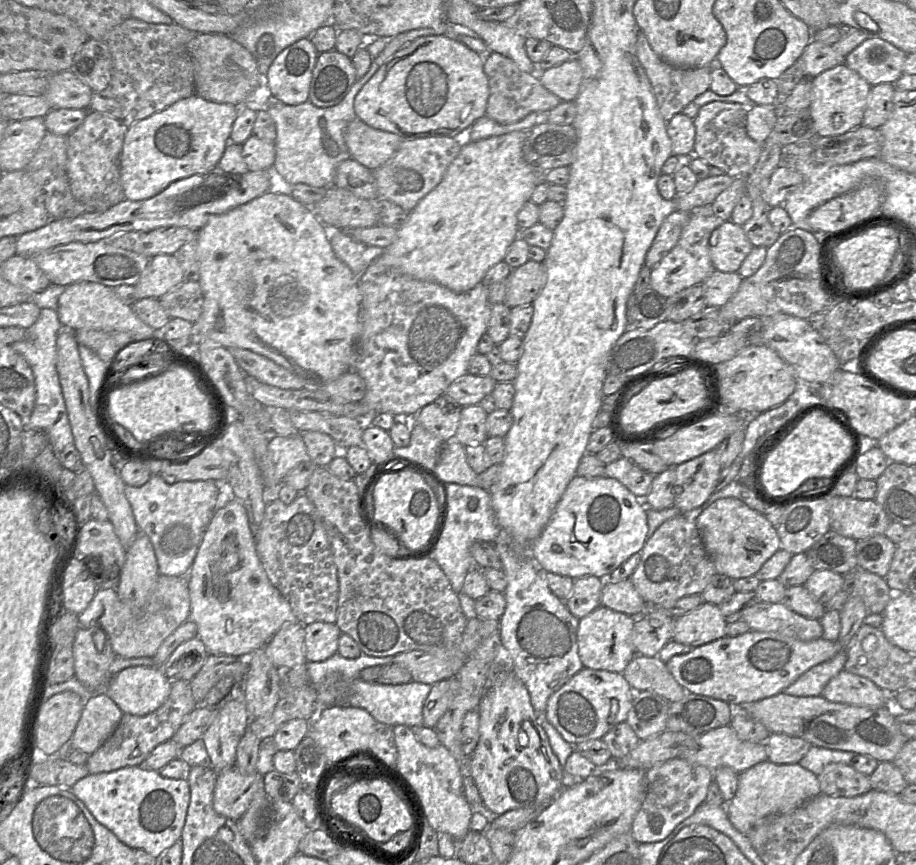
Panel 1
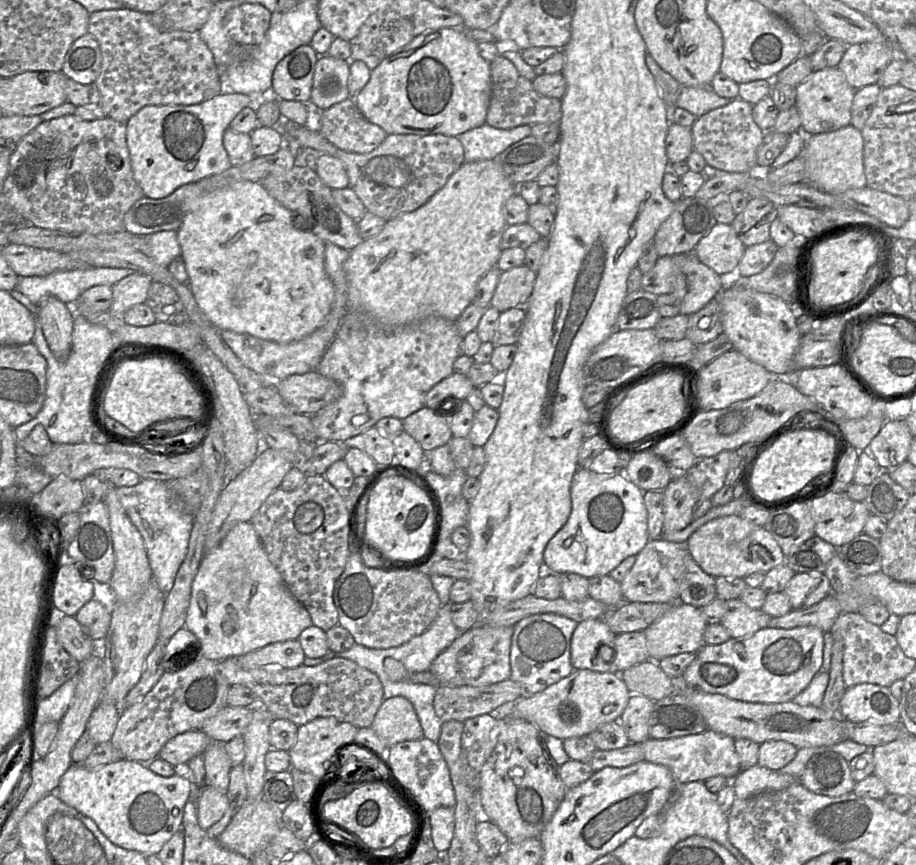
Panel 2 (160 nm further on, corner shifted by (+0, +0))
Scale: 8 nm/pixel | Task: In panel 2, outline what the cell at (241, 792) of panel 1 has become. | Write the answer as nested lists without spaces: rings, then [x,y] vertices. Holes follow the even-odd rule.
[[[202,786],[201,791],[195,795],[197,819],[199,826],[211,838],[218,838],[230,823],[235,810],[231,807],[226,793],[221,793],[211,786]]]

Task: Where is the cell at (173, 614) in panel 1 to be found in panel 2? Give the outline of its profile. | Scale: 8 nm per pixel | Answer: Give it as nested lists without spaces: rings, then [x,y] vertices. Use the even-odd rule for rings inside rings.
[[[91,599],[75,615],[78,623],[86,629],[86,635],[95,643],[105,640],[112,618],[112,612],[98,600]]]

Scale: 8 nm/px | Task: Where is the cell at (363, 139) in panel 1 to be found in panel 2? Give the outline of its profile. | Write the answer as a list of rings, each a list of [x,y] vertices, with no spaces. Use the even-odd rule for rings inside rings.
[[[353,97],[320,111],[319,131],[337,148],[353,153],[369,153],[388,136],[364,117]]]

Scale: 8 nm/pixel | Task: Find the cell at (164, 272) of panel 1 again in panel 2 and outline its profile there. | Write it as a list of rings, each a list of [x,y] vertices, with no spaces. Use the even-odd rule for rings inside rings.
[[[140,272],[122,278],[112,285],[112,304],[108,311],[114,317],[122,317],[132,306],[144,303],[151,284],[151,278]]]

